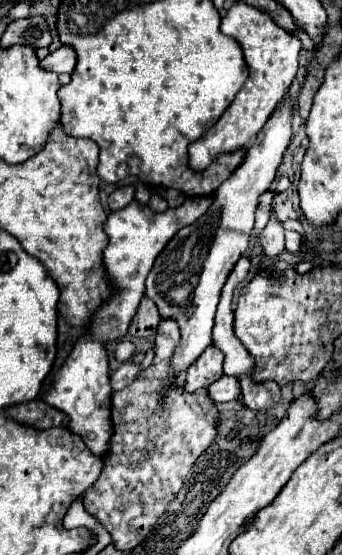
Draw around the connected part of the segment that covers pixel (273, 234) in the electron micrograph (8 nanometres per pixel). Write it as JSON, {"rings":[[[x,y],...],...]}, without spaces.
{"rings":[[[270,218],[270,222],[266,224],[266,228],[262,230],[262,234],[258,236],[258,242],[264,248],[266,256],[280,256],[284,252],[284,228],[280,224],[280,220]]]}

